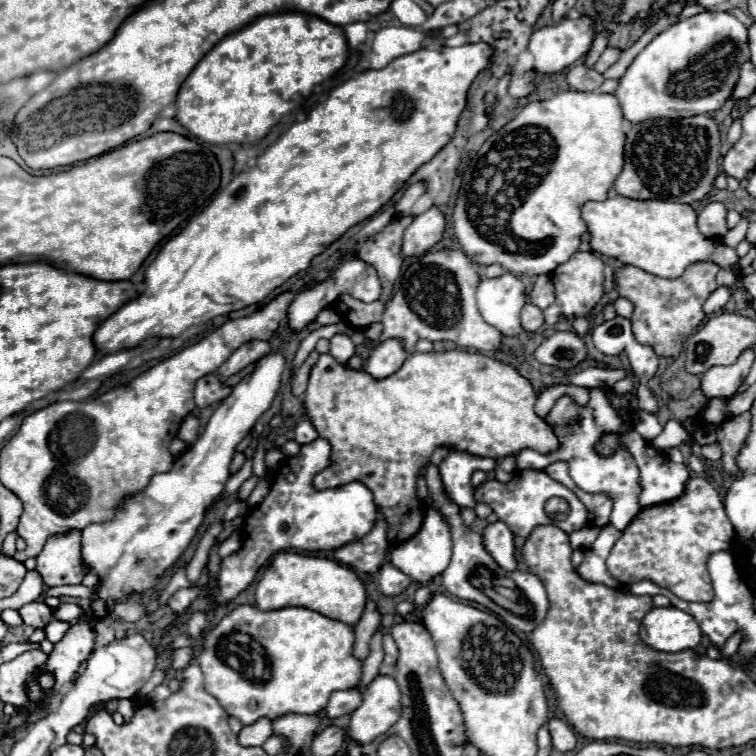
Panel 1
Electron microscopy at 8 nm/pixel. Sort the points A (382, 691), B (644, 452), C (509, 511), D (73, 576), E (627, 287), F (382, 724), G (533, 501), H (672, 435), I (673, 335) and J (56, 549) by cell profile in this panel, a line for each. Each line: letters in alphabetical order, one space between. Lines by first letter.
A F
B
C G
D J
E I
H

